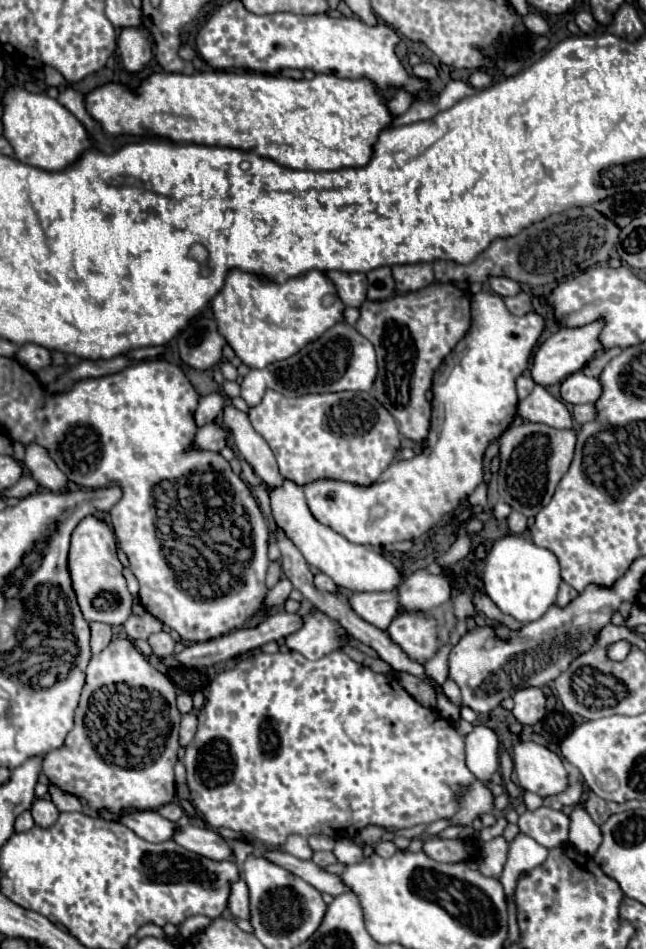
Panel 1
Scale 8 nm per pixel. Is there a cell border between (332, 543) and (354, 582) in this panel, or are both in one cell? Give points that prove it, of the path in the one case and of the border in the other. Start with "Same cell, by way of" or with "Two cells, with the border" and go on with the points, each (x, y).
Same cell, by way of (349, 571)

